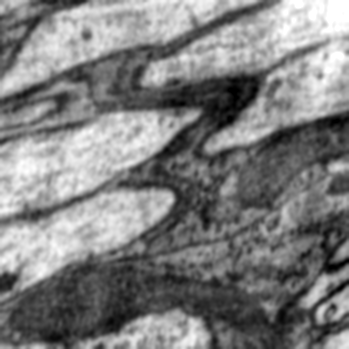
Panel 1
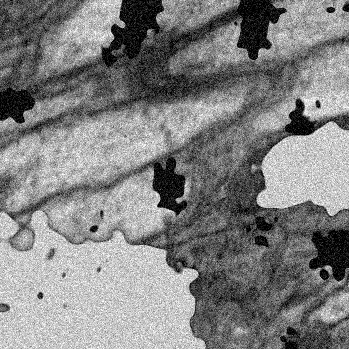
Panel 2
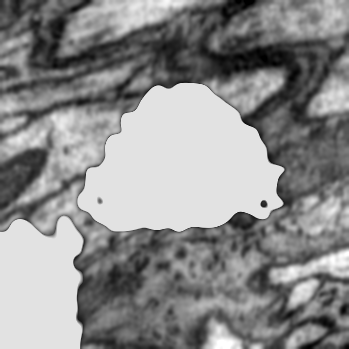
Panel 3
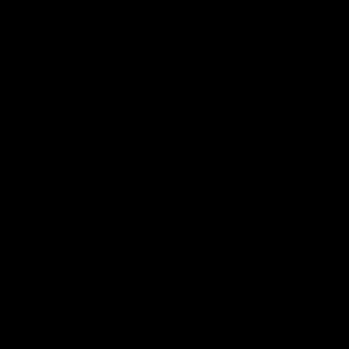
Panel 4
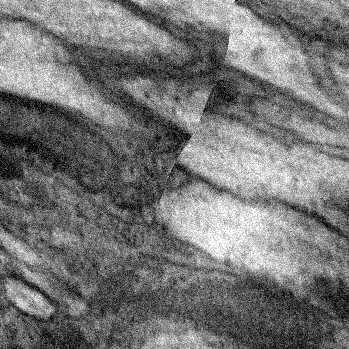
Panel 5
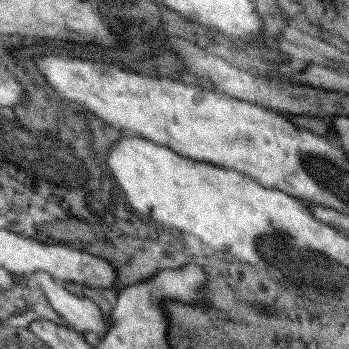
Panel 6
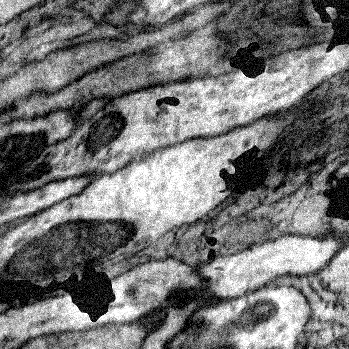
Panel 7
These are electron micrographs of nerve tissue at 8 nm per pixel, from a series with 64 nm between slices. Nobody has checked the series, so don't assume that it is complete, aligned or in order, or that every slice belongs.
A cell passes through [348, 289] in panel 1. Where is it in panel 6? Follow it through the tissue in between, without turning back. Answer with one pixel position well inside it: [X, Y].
[66, 342]

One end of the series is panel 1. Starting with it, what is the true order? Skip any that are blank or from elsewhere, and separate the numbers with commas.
1, 5, 2, 3, 6, 7

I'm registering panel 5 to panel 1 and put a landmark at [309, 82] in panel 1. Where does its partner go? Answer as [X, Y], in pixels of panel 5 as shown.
[50, 66]

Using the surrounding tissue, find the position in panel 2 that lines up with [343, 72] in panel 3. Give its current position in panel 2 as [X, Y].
[327, 79]

